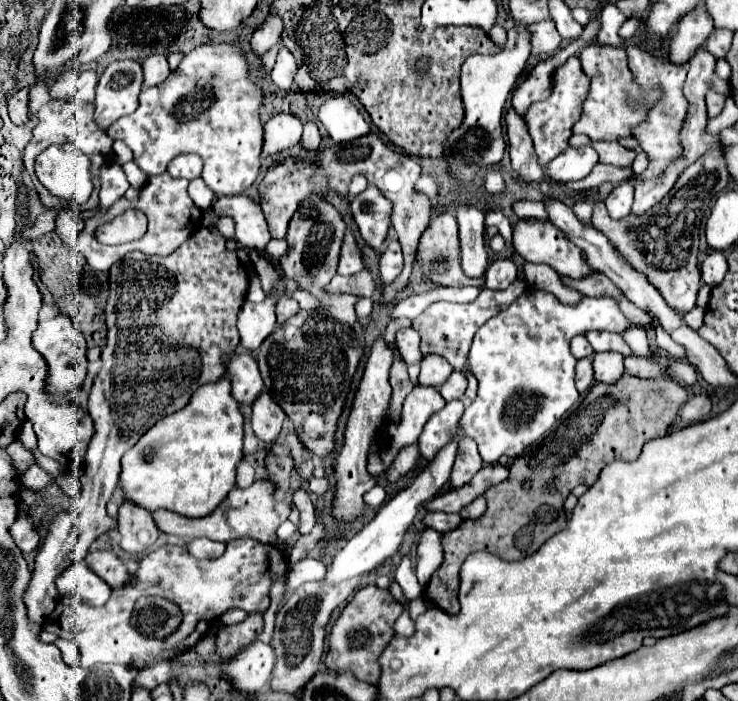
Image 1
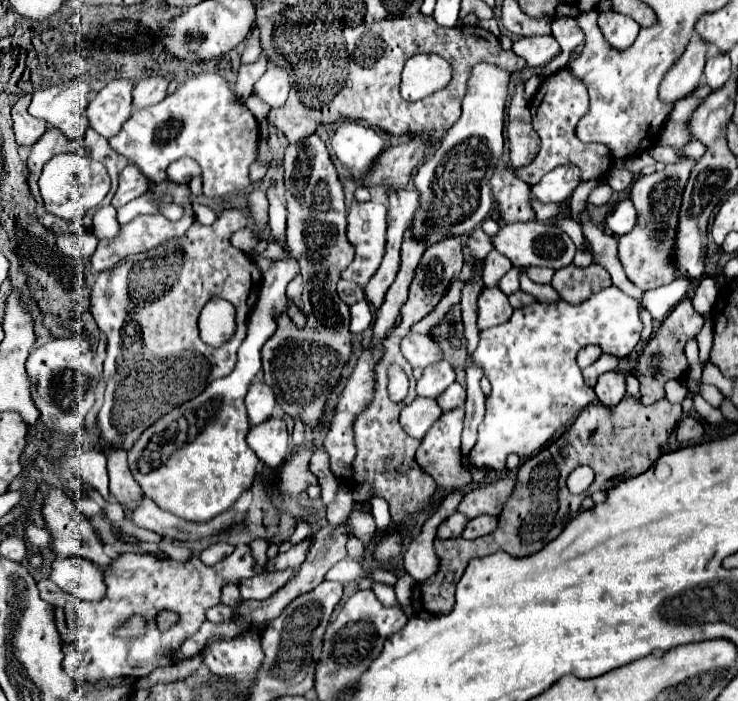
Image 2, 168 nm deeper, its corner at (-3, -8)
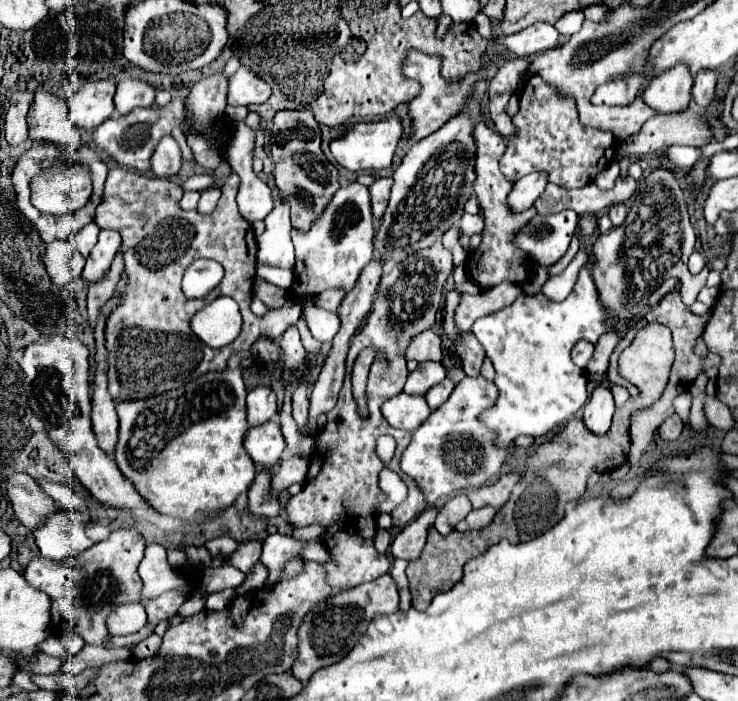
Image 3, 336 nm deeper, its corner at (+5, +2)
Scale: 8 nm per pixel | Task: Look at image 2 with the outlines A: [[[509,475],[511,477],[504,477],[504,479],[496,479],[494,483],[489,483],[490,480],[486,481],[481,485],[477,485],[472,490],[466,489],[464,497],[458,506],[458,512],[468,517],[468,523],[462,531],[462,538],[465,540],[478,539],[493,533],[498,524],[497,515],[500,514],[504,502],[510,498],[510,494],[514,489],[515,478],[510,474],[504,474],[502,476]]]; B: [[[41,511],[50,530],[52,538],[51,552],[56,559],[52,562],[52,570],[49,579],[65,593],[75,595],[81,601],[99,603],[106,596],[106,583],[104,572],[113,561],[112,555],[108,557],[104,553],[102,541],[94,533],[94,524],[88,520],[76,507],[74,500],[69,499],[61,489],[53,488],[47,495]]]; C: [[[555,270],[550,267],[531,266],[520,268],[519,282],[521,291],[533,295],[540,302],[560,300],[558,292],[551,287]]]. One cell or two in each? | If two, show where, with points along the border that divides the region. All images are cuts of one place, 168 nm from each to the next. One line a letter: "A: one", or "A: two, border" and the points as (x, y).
A: two, border (496, 516), (485, 513), (474, 516), (469, 520)
B: two, border (56, 557), (82, 556), (91, 560), (102, 571)
C: two, border (525, 268), (524, 272), (532, 281), (539, 284), (550, 284)

